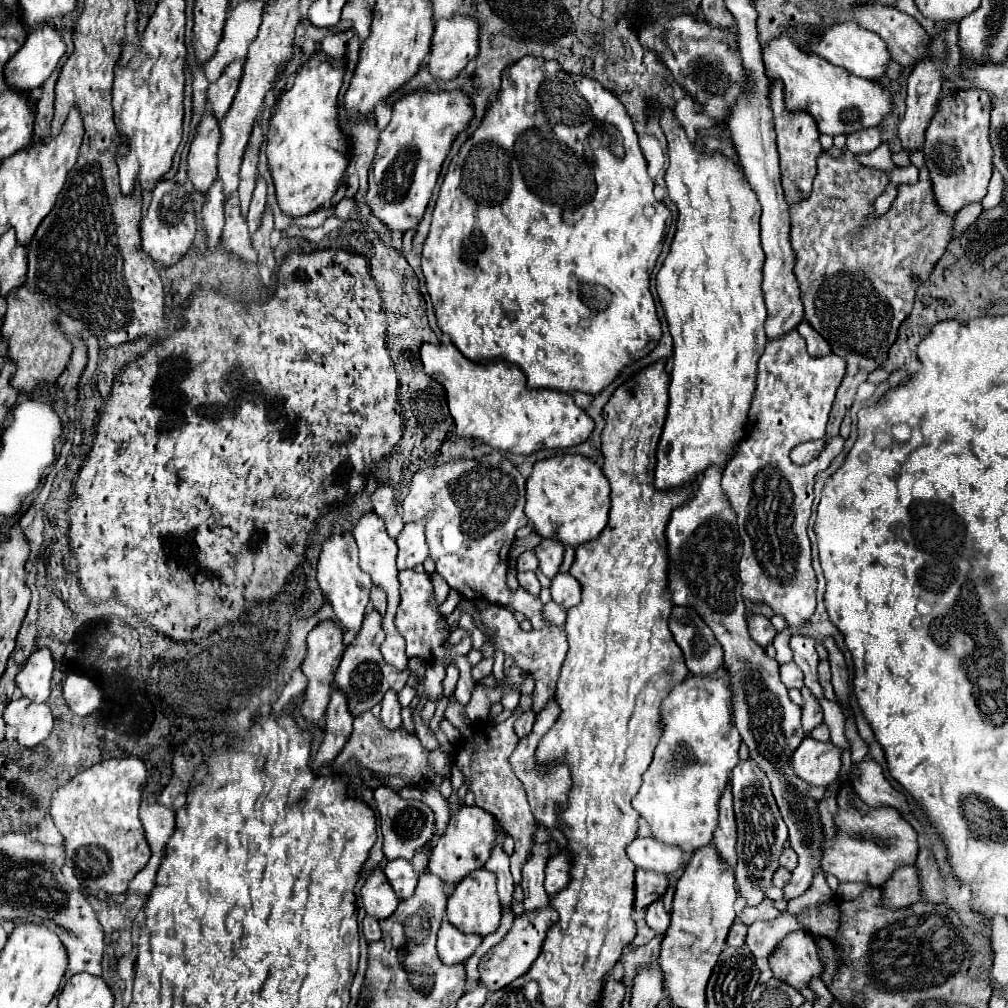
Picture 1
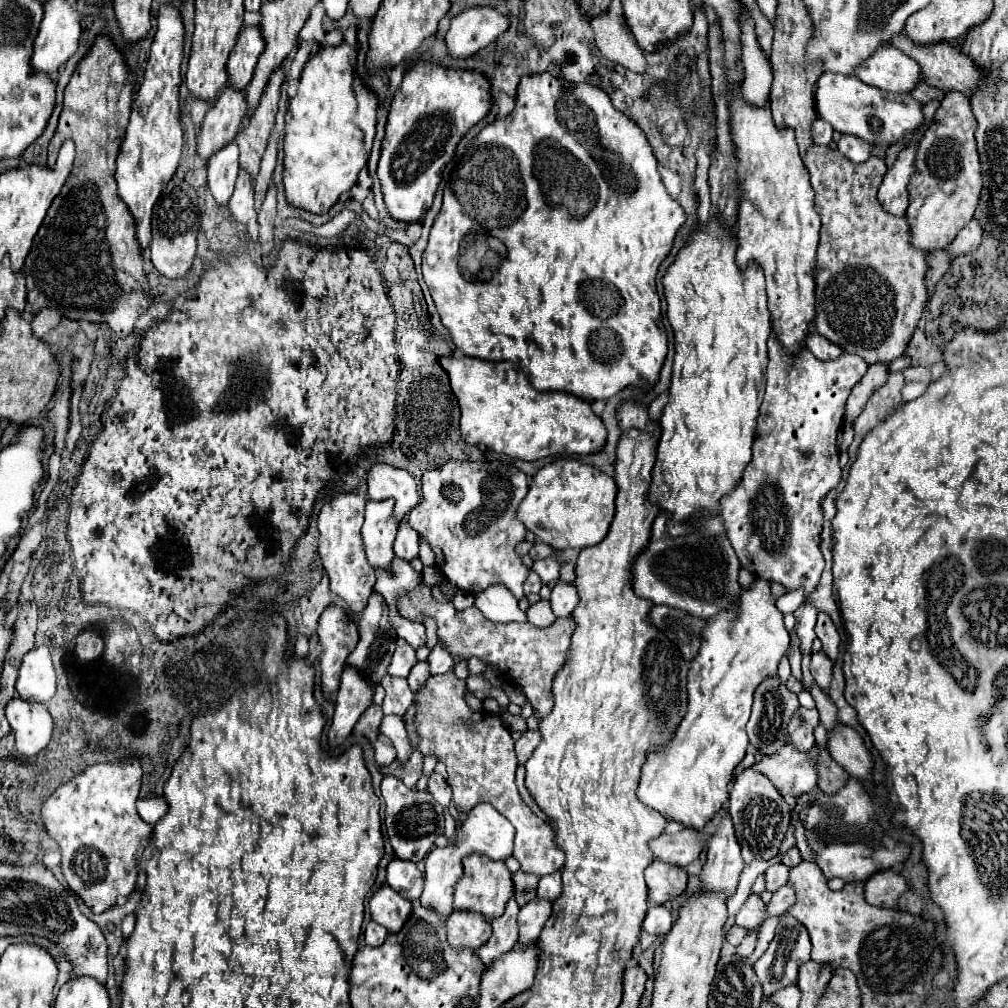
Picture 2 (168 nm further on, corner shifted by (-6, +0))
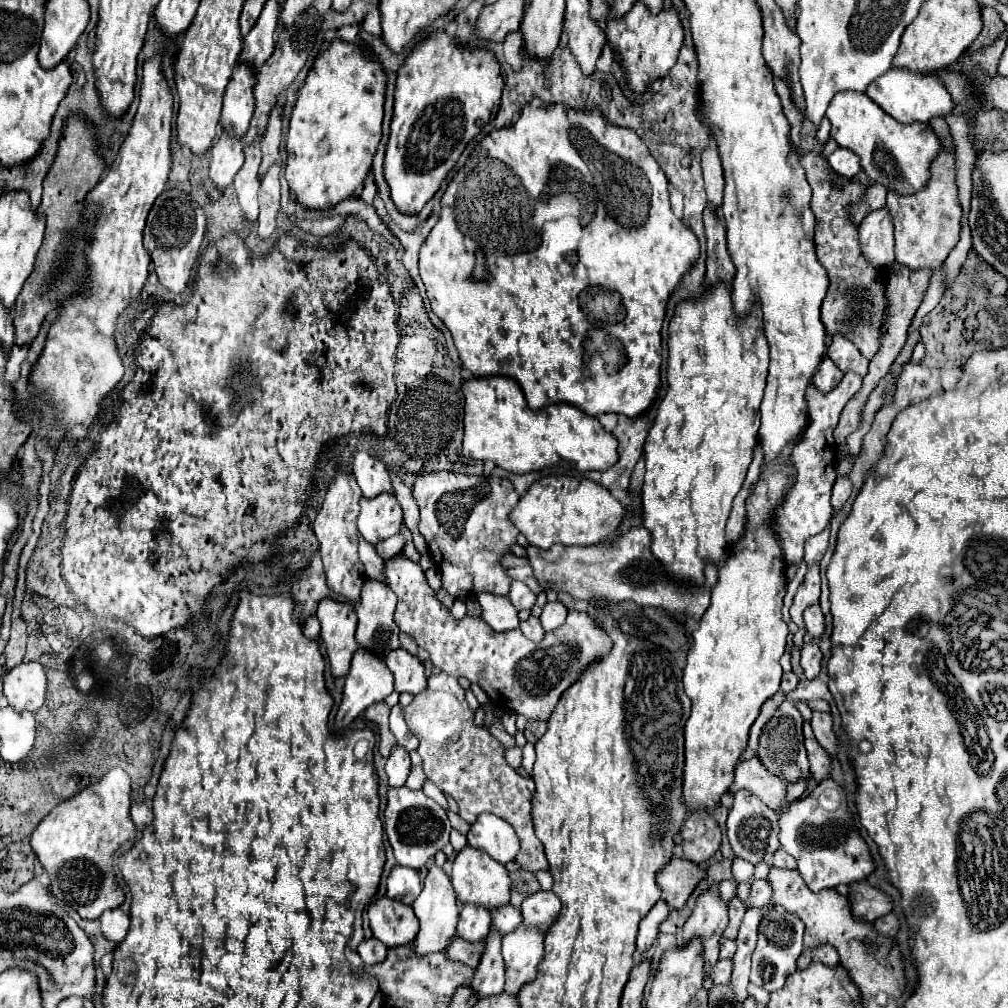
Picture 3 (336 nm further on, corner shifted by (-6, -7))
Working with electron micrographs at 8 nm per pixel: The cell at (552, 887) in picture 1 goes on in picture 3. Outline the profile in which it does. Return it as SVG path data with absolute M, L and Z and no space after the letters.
M541 890L523 900L521 912L523 912L523 924L527 928L533 928L533 930L539 930L545 934L549 930L549 926L557 920L557 916L561 912L561 902L557 900L557 896L553 892Z

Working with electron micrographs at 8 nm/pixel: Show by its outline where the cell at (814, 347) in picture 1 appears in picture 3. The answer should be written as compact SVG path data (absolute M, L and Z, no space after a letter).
M823 358L823 362L819 364L819 372L813 376L813 386L821 392L829 392L841 382L841 378L843 378L841 370L837 370L837 366L829 362L829 358Z

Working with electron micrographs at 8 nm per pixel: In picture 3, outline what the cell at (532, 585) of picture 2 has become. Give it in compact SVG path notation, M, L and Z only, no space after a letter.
M517 580L511 584L507 598L511 600L511 604L515 606L517 612L519 610L531 610L535 604L535 594L523 582L517 582Z

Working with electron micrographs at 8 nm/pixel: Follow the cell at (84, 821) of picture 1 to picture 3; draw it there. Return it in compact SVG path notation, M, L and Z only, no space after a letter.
M111 768L97 784L57 804L31 834L31 848L51 878L51 894L67 902L81 918L95 920L105 910L119 908L125 900L111 864L115 850L135 838L135 824L129 816L129 796L131 782L127 772L123 768Z

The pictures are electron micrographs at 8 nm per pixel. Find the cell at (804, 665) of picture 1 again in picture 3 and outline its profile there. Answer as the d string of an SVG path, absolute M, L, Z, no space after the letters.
M815 562L813 566L809 566L809 570L805 574L805 580L799 584L799 590L797 590L795 598L793 598L793 606L789 610L793 622L799 628L805 626L803 624L803 610L805 610L805 606L811 606L813 602L819 600L819 586L821 586L821 582L819 582L819 564Z

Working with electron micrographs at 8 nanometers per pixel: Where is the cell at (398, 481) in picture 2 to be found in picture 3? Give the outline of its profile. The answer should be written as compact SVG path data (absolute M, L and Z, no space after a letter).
M367 452L353 454L353 476L365 498L373 498L381 492L393 494L393 486L391 486L385 464L381 460L369 456Z

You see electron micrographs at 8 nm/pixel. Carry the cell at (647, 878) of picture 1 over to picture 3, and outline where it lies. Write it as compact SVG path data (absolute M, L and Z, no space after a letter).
M673 856L671 862L659 872L657 884L663 890L663 900L671 908L683 908L687 898L693 894L693 890L705 876L707 872L703 866Z

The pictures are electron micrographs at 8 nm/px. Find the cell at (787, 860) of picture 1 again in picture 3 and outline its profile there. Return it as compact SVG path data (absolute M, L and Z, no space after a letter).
M777 850L775 854L773 854L773 864L777 866L777 868L795 868L797 864L793 862L793 858L789 858L789 854L785 854L785 850Z

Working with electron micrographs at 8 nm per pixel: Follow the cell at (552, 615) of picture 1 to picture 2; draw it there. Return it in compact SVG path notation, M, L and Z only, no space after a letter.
M537 601L535 605L531 605L527 609L527 619L535 627L547 627L547 625L553 625L557 617L551 611L551 603L549 601Z

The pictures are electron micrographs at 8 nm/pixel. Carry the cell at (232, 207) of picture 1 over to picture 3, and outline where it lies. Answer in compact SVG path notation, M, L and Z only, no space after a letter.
M255 140L249 146L245 146L245 164L241 166L241 170L237 172L237 176L233 180L241 210L245 212L249 222L255 222L257 214L259 214L259 204L257 204L259 164L261 164L261 150L259 150L259 142Z

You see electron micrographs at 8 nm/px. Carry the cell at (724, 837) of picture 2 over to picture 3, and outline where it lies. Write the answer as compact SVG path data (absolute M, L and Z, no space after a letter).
M707 890L697 898L695 910L683 926L683 942L699 938L703 942L703 960L707 966L713 966L719 960L717 946L721 934L727 926L727 904L719 898L717 890Z

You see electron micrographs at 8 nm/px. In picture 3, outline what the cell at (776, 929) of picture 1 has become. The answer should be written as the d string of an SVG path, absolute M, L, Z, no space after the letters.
M719 960L715 966L711 966L709 972L705 972L705 978L711 978L713 984L727 984L731 970L731 960Z

